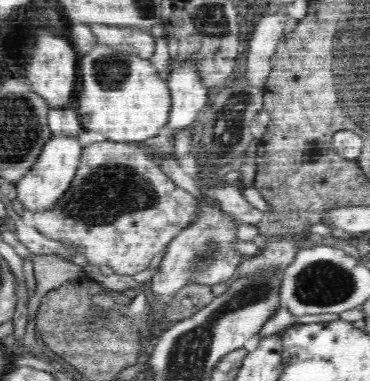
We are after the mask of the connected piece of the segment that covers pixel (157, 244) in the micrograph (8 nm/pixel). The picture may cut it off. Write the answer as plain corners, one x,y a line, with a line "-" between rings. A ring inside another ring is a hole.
106,140
91,143
82,148
79,167
75,179
71,182
69,190
67,190
66,194
58,200
57,206
54,206
47,211
38,212
37,214
33,212
33,220
35,221
35,227
44,235
63,241
63,243
73,244
71,245
71,255
81,253
81,255
87,257
87,262
89,264
97,264
99,267
105,264
110,266
114,273
133,276
138,272
147,270
149,264
151,264
151,260
155,258
155,255
159,254
161,251
165,251
171,240
177,238
177,236
189,226
193,226
193,224
197,222
199,214
201,214
201,204
199,204
197,197
193,196
190,192
183,190
169,179
169,177
162,172
160,166
157,166
157,164
153,162
150,153
145,150
143,146
132,142
120,143

